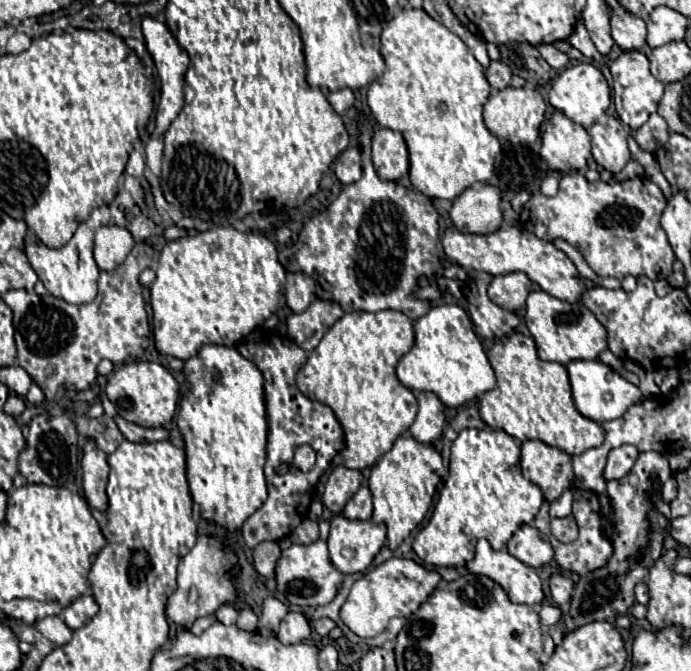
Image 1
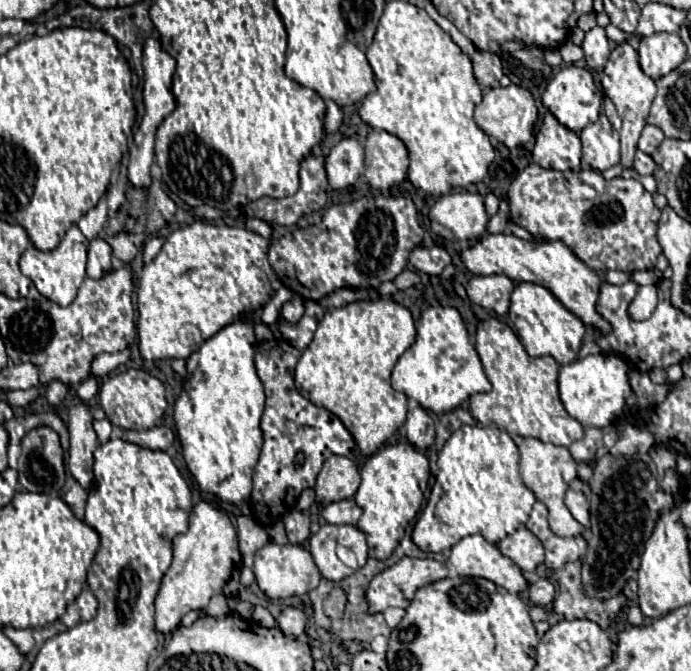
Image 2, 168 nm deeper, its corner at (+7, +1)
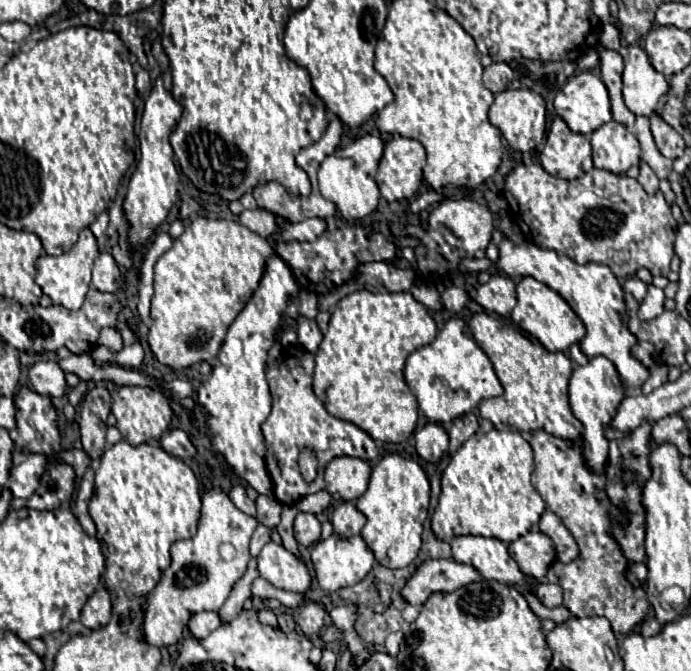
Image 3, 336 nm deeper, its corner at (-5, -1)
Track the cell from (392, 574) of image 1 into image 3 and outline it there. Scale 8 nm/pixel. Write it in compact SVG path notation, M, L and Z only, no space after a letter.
M426 560L412 580L404 586L402 596L412 606L420 606L434 592L454 592L466 584L478 582L480 572L472 566L458 564L454 560Z

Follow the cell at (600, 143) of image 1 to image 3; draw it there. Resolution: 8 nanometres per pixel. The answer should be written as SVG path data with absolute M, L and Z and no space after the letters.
M610 120L592 134L592 160L595 168L608 170L612 174L626 174L630 166L640 162L640 144L636 136L624 128L624 124Z

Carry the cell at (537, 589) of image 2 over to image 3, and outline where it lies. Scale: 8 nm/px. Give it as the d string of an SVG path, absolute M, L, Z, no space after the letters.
M538 584L536 598L546 608L556 608L556 606L562 604L562 588L558 584Z

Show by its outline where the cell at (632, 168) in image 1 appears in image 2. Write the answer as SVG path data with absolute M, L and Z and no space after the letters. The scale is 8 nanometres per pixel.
M638 150L636 156L634 156L634 162L632 162L632 170L634 170L634 174L638 174L638 176L646 176L646 174L652 174L654 168L656 168L654 160L652 160L648 154L644 154L644 152Z

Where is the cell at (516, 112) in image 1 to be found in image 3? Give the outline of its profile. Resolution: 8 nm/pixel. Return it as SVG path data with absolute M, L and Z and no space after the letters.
M518 88L518 90L504 90L496 94L490 110L488 110L488 120L500 128L502 136L510 144L510 148L518 152L526 152L536 148L538 144L544 142L546 138L546 106L544 98L528 88Z

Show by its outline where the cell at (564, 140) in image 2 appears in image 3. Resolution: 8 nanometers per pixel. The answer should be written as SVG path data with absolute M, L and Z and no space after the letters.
M554 116L546 146L540 156L542 168L558 178L574 180L592 170L592 150L586 136L572 132L560 116Z

